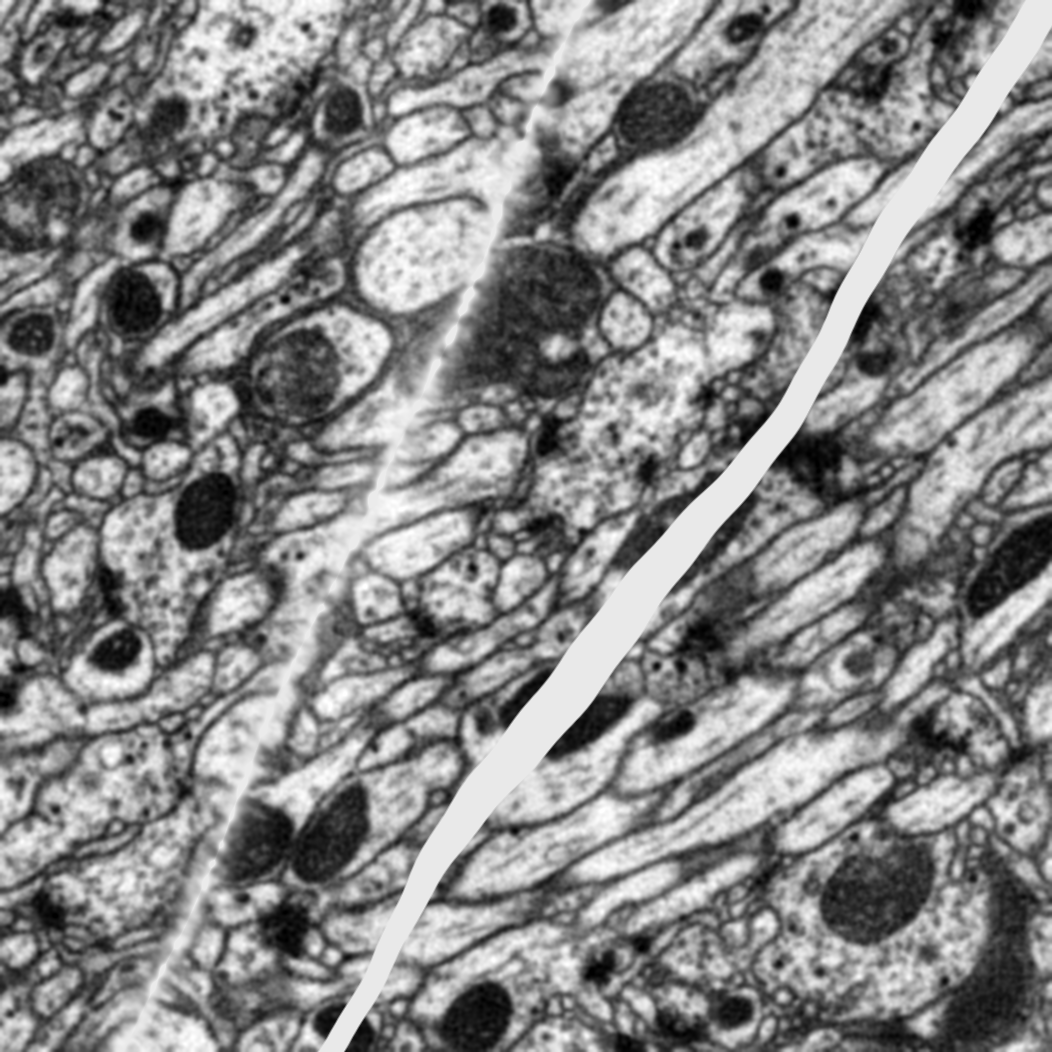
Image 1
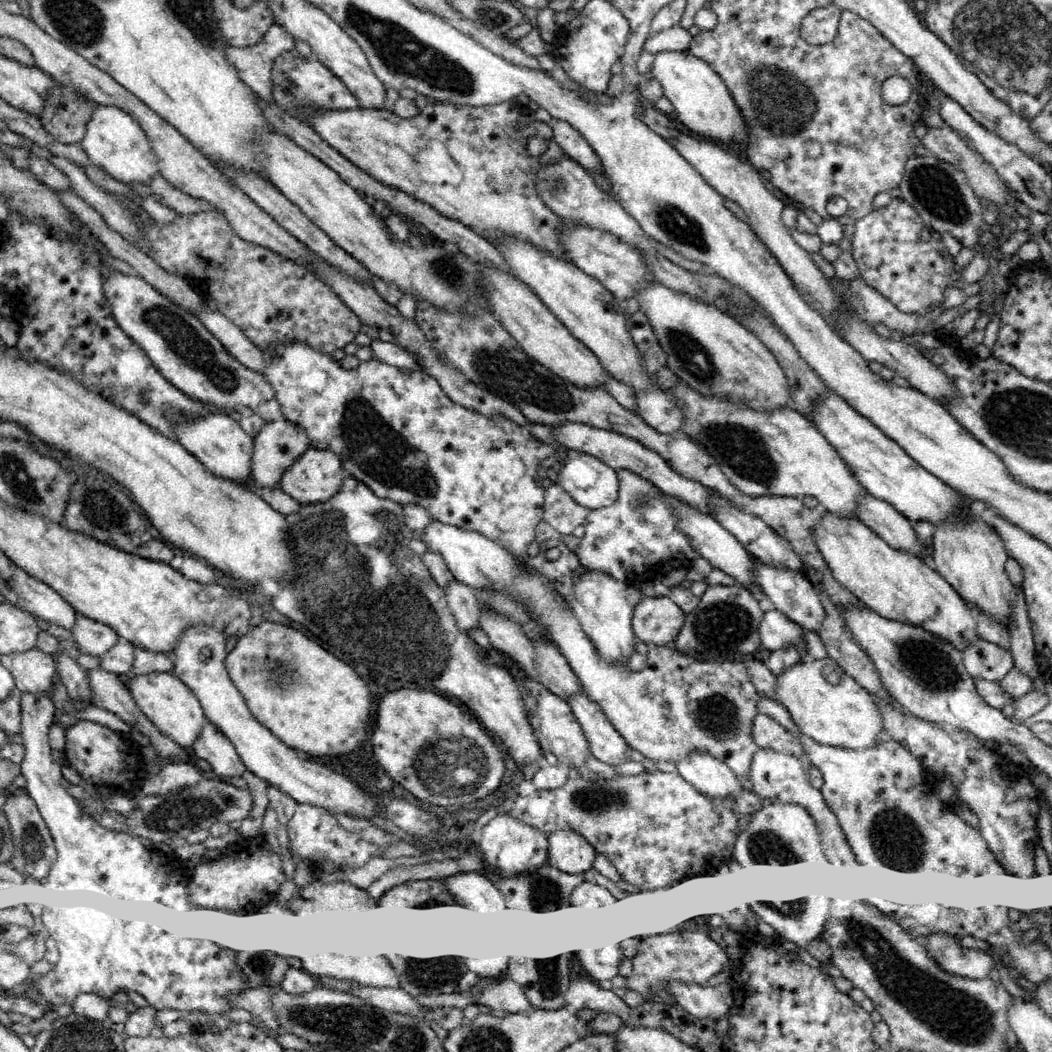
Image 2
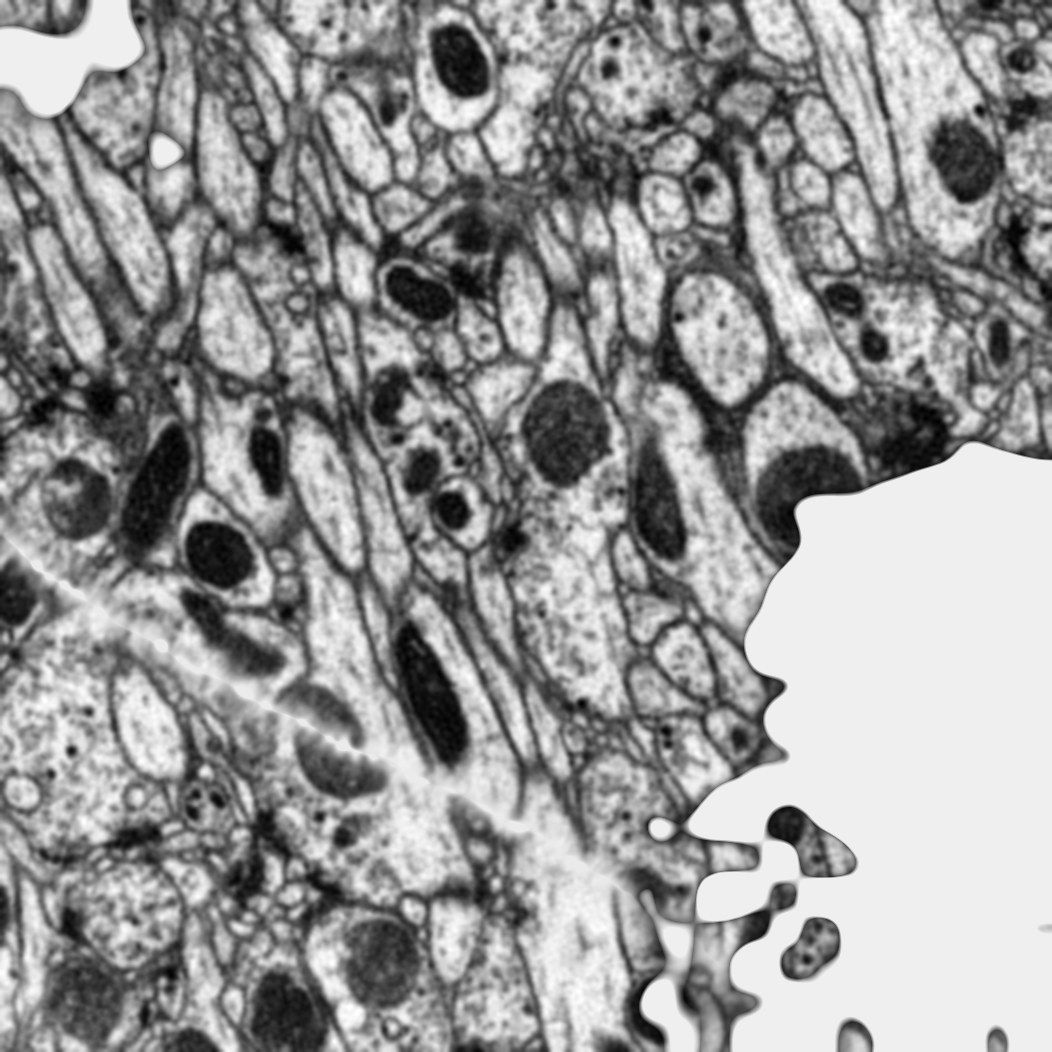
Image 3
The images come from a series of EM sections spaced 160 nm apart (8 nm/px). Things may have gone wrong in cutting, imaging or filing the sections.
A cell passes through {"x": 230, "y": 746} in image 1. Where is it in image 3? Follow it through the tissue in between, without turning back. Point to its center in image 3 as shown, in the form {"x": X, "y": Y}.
{"x": 363, "y": 157}

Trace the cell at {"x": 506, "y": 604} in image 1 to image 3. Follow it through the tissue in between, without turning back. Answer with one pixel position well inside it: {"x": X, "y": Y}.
{"x": 457, "y": 510}

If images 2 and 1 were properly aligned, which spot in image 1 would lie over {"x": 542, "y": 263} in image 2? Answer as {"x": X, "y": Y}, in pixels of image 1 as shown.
{"x": 783, "y": 623}

